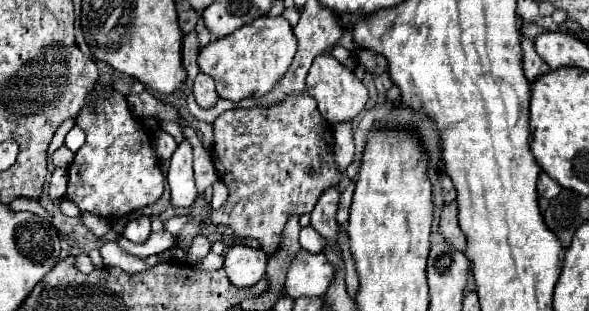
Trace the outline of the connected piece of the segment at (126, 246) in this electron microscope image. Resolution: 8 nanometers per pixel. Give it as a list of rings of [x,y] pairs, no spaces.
[[[153,232],[151,238],[145,244],[133,244],[127,238],[119,238],[117,244],[121,246],[123,252],[131,254],[131,256],[139,256],[139,258],[147,258],[153,254],[161,254],[165,250],[171,248],[171,244],[177,242],[177,236],[171,232]]]

